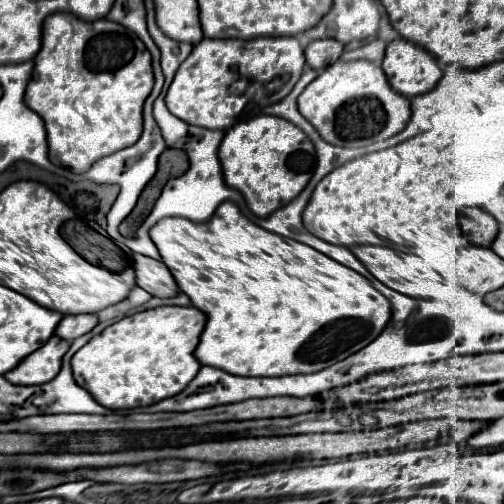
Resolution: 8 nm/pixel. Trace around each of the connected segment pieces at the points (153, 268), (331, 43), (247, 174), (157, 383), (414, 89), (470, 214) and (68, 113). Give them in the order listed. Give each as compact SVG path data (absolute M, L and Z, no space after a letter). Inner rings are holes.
M140 254L134 256L134 262L136 262L136 284L144 288L148 294L158 298L172 298L180 292L178 284L174 282L164 262Z
M312 40L304 48L306 64L314 70L322 70L334 64L342 54L342 44L338 40Z
M268 114L234 124L224 134L218 158L226 184L242 192L256 216L268 216L294 200L304 190L316 168L314 146L306 134L302 134L298 126Z
M160 306L128 316L108 326L74 354L74 380L88 390L98 404L110 410L150 406L176 396L200 370L194 350L204 326L206 314L194 306Z
M402 38L388 42L382 70L390 86L406 98L430 92L444 74L430 52L404 42Z
M464 208L460 212L460 228L474 246L488 248L498 234L498 222L482 208Z
M56 12L44 20L42 48L34 58L32 78L26 88L24 102L46 124L48 158L56 166L64 166L74 174L84 174L90 166L122 148L132 146L142 134L142 104L154 84L150 52L124 26L106 18L82 22L72 14Z

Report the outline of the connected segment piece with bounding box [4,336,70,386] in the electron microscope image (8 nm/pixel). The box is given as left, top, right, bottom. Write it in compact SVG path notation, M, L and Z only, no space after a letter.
M54 336L50 342L46 342L46 346L42 346L42 350L30 354L30 358L20 362L18 368L6 372L4 376L12 384L46 384L60 372L62 356L68 352L68 348L70 342Z

